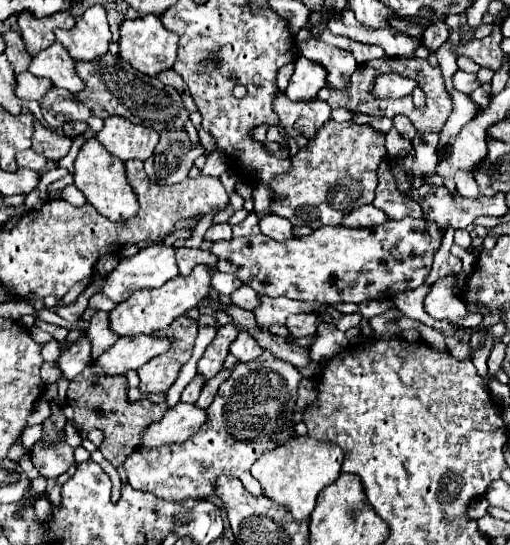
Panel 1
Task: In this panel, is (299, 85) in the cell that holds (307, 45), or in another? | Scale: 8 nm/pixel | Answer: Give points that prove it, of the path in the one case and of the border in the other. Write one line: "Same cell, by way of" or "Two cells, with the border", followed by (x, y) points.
Two cells, with the border (300, 56), (304, 56), (306, 59), (309, 59), (314, 63), (319, 63), (322, 67), (324, 67), (327, 73), (327, 86)

